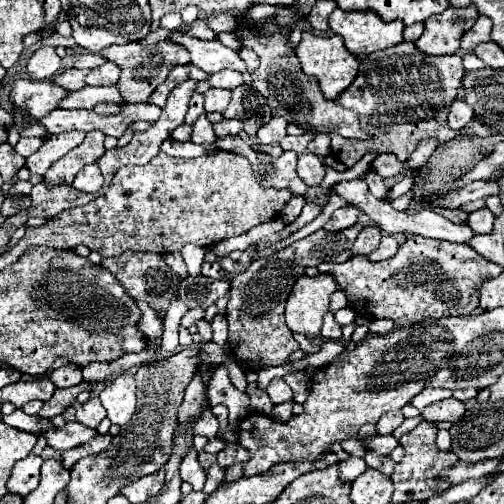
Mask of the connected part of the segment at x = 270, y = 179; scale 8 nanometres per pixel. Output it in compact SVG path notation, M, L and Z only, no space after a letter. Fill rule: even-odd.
M284 152L280 158L270 158L264 154L256 154L252 160L258 178L268 182L274 188L288 188L293 195L305 196L308 186L296 172L298 155L294 152Z

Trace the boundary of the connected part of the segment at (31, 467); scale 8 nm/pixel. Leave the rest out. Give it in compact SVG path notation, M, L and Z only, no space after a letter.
M28 456L20 462L16 462L12 476L8 480L8 492L12 494L20 494L22 498L32 492L38 486L40 480L40 466L42 466L42 458L40 456Z

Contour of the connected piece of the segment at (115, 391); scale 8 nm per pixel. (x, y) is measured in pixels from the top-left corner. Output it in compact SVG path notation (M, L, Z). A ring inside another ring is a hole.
M120 374L102 392L100 402L108 410L108 420L112 424L124 426L136 410L136 382L132 374Z

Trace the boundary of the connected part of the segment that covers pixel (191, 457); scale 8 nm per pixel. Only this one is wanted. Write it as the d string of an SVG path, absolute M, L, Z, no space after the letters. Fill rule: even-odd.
M192 446L192 448L188 450L188 454L184 456L184 462L180 464L180 474L182 474L182 480L188 482L194 490L202 490L202 488L204 488L206 474L204 474L202 466L198 464L198 456L196 456L194 446Z

